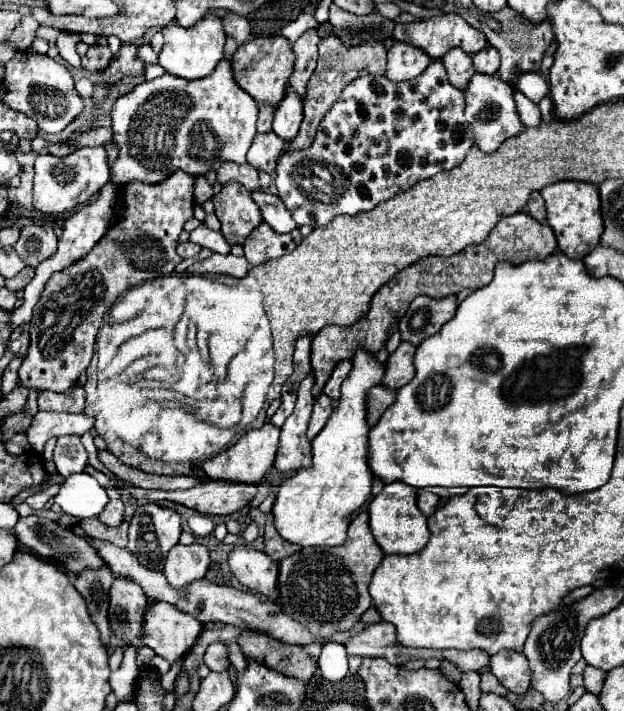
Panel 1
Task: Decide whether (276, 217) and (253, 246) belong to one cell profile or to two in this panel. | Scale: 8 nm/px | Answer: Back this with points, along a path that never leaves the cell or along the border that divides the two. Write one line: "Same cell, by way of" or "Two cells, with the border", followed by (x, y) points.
Two cells, with the border (263, 220), (268, 225), (270, 225), (270, 227), (274, 229), (276, 233), (291, 233), (295, 228), (297, 228)

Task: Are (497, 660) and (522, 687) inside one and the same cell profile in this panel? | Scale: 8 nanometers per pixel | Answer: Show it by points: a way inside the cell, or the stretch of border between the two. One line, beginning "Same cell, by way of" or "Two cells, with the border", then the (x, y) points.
Same cell, by way of (513, 670)

